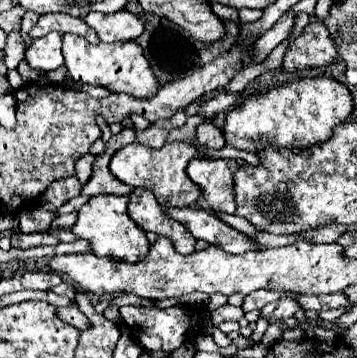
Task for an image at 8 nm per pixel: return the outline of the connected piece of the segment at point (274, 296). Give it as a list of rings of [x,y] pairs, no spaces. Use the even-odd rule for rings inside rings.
[[[253,291],[251,295],[247,295],[247,297],[245,297],[245,303],[241,305],[241,309],[243,309],[245,313],[249,313],[249,311],[261,309],[261,307],[265,307],[267,303],[277,301],[277,299],[281,299],[281,297],[297,299],[299,295],[295,295],[293,291]]]

